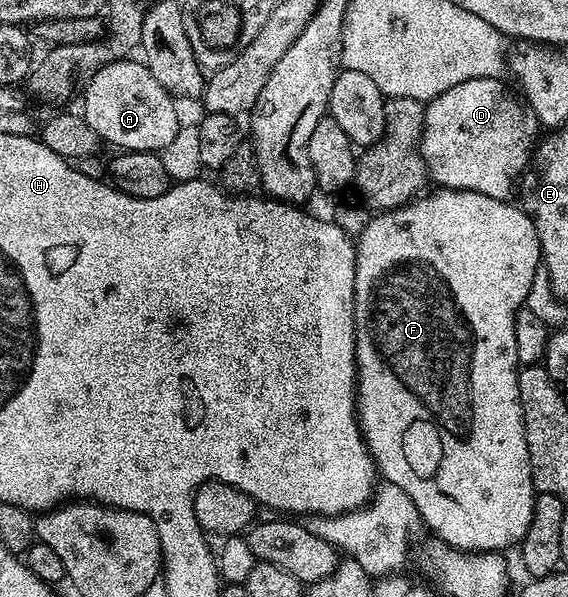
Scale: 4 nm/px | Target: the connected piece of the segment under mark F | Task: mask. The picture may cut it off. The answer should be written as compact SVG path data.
M446 188L436 189L436 194L424 193L416 197L405 206L398 206L396 210L384 210L368 217L367 226L357 235L357 253L355 255L355 364L357 367L357 417L359 428L363 431L363 441L367 443L367 450L374 459L378 473L388 482L392 482L405 496L413 500L417 508L422 525L427 525L432 530L438 541L446 542L453 550L464 552L503 552L506 546L514 547L522 542L529 524L533 520L533 508L535 507L535 485L531 482L531 457L527 447L525 436L525 424L523 423L523 405L519 395L519 371L521 365L517 356L517 336L515 335L515 315L526 303L527 293L533 284L534 274L541 268L541 251L539 248L539 233L533 224L533 220L527 215L526 210L514 201L485 196L481 192L472 190L449 190Z

